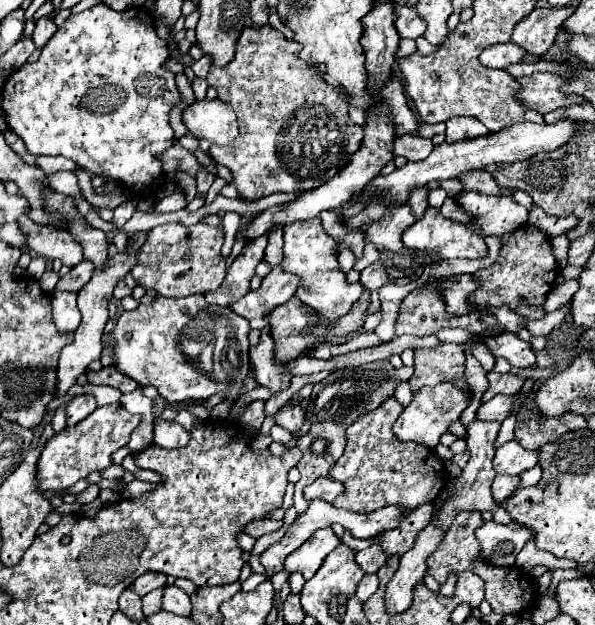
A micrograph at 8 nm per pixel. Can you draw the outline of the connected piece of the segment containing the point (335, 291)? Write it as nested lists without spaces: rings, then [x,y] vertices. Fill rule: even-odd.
[[[309,218],[309,220],[299,220],[299,222],[291,222],[283,226],[283,262],[281,268],[283,272],[295,274],[299,276],[299,286],[295,296],[309,308],[315,310],[315,314],[325,322],[325,324],[335,324],[339,322],[341,316],[345,316],[351,306],[361,298],[363,294],[363,286],[357,284],[349,284],[345,280],[345,272],[339,268],[337,262],[337,248],[335,248],[335,240],[325,234],[323,226],[321,226],[321,218]]]

